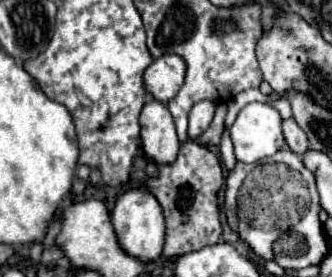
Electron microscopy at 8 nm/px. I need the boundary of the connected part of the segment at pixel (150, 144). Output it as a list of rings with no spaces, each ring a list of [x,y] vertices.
[[[160,100],[146,102],[144,110],[140,112],[140,124],[140,138],[146,156],[160,164],[174,162],[180,150],[180,142],[176,136],[172,114],[168,114],[168,106]]]

